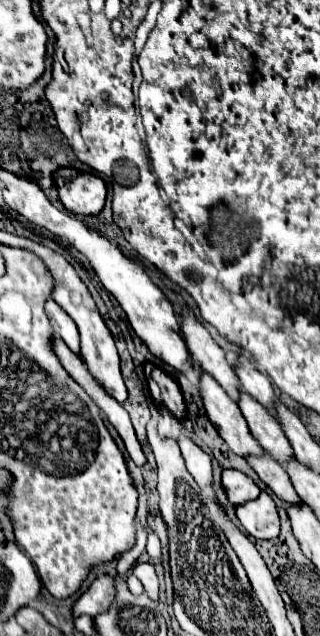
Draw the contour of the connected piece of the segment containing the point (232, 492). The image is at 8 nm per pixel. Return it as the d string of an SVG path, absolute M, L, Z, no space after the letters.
M225 469L223 475L221 475L221 485L227 493L227 499L231 505L241 505L241 503L247 503L251 499L257 499L257 495L261 493L259 487L247 477L243 475L241 471L235 471L235 469Z

